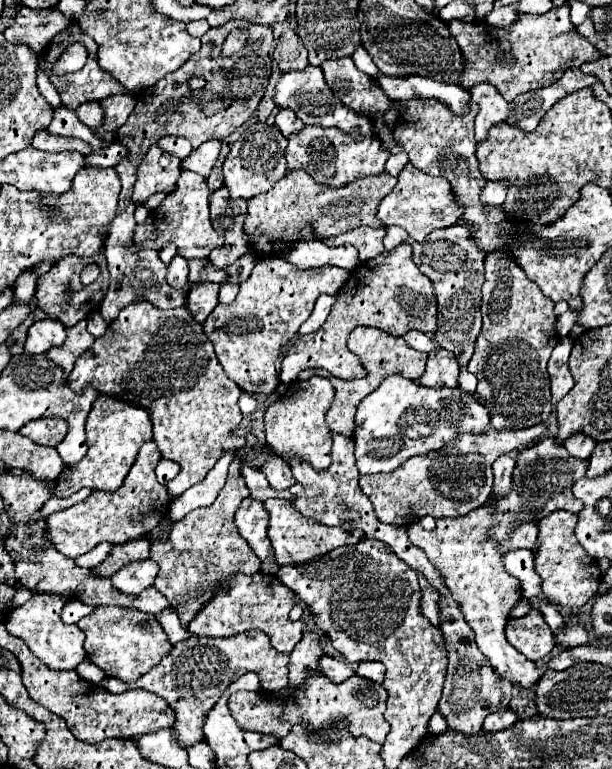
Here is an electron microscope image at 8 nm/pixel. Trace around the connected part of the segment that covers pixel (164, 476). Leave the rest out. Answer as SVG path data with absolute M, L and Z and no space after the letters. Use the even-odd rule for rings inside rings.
M163 458L163 460L157 464L157 480L159 480L161 484L167 484L169 480L173 480L173 478L179 474L179 470L181 470L181 466L179 466L177 462Z

